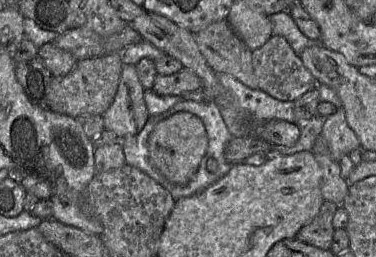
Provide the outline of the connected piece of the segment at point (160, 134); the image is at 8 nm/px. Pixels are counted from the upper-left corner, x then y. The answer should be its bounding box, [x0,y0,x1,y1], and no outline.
[148,112,208,184]

